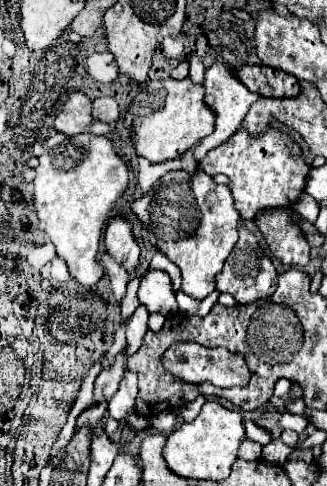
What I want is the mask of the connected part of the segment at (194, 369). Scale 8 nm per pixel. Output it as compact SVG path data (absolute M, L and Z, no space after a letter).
M178 342L172 344L163 354L164 368L173 376L185 380L185 382L211 382L221 388L229 386L247 386L249 384L249 368L239 354L227 354L225 348L206 348L195 342Z

